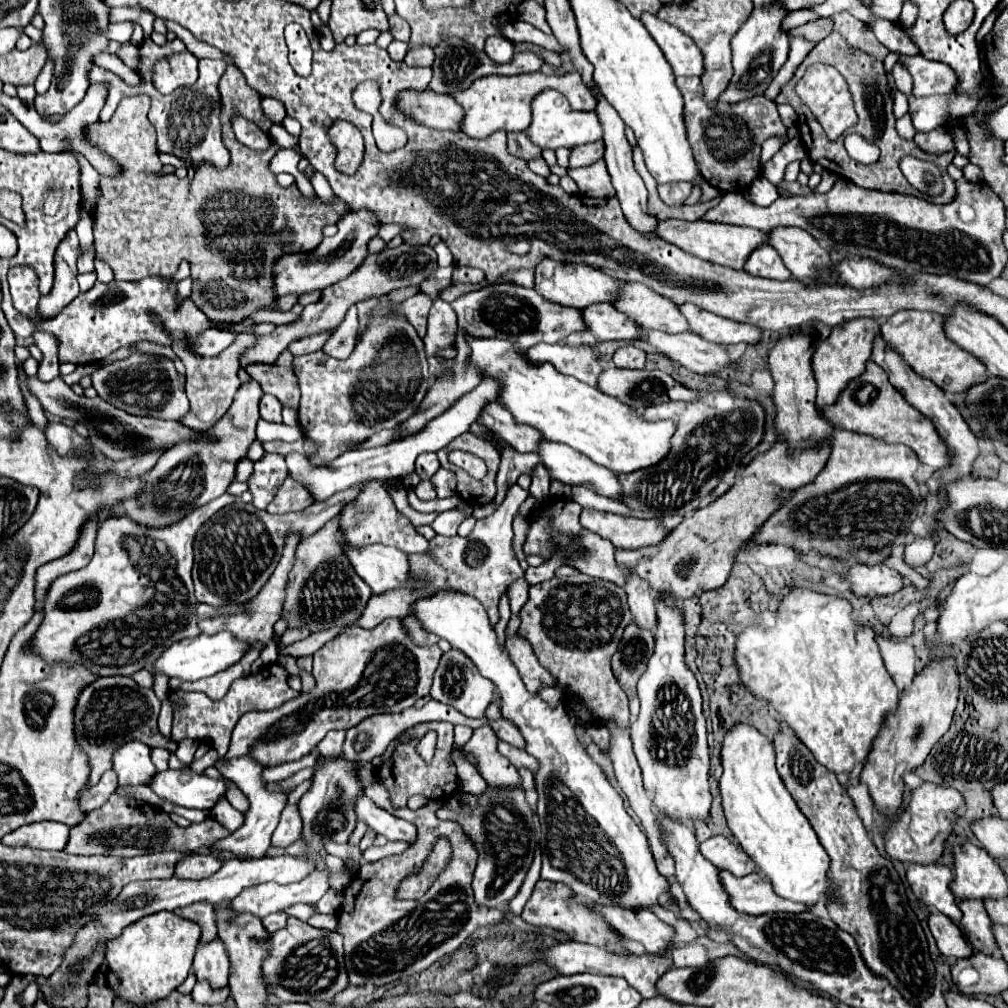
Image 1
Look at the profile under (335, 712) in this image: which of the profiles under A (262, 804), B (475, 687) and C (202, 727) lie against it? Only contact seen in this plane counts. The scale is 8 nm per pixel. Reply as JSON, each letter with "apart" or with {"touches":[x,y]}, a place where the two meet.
{"A":{"touches":[254,758]},"B":{"touches":[434,673]},"C":{"touches":[263,710]}}

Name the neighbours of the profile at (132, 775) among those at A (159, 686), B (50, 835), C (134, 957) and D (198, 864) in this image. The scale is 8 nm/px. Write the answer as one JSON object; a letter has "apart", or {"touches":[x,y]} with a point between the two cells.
{"A":"apart","B":"apart","C":"apart","D":"apart"}

